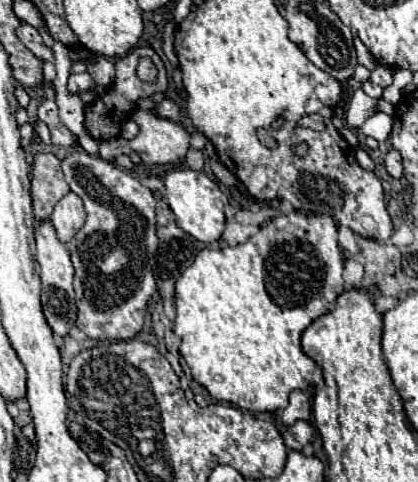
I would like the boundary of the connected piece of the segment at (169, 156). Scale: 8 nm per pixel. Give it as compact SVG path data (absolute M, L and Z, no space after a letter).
M142 109L134 110L129 118L140 125L140 133L130 141L122 139L122 137L110 139L110 141L98 141L98 145L100 145L98 155L102 159L112 161L116 155L120 155L120 153L130 155L132 151L136 151L146 165L158 165L158 163L166 165L166 163L176 163L176 161L184 159L184 155L186 155L186 151L190 147L190 143L188 143L190 135L186 133L186 129L182 125L172 123L168 119L162 119L162 117L154 117L150 111L142 111Z

